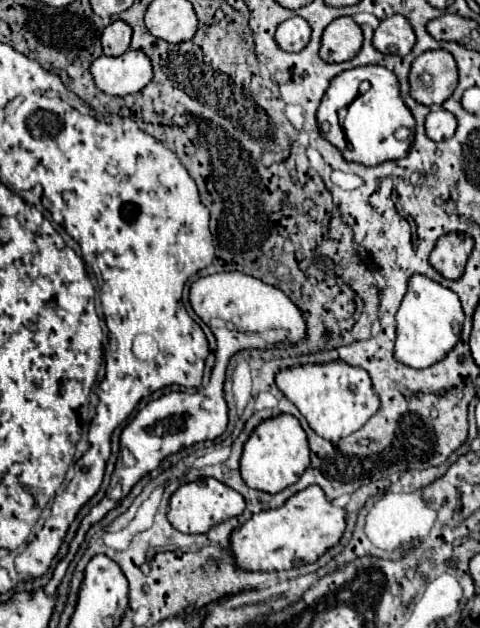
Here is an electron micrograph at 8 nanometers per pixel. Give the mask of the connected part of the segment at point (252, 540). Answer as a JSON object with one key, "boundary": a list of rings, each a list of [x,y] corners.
{"boundary":[[[310,485],[292,495],[282,507],[260,511],[230,537],[232,553],[240,569],[284,571],[318,561],[328,549],[340,543],[346,529],[346,509],[334,507],[322,487]]]}

